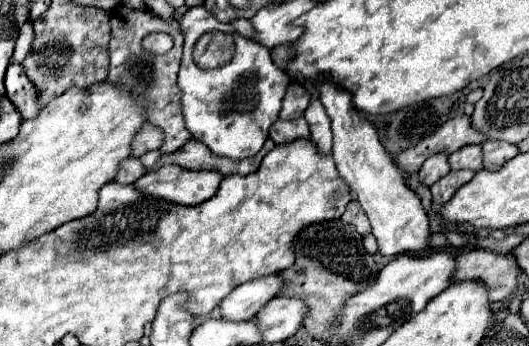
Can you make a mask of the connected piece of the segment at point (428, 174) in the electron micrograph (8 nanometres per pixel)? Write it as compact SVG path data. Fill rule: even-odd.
M441 152L441 154L435 154L431 158L427 158L419 170L419 176L423 180L423 184L431 186L435 184L439 178L443 178L451 168L449 168L449 162L447 162L447 154Z

